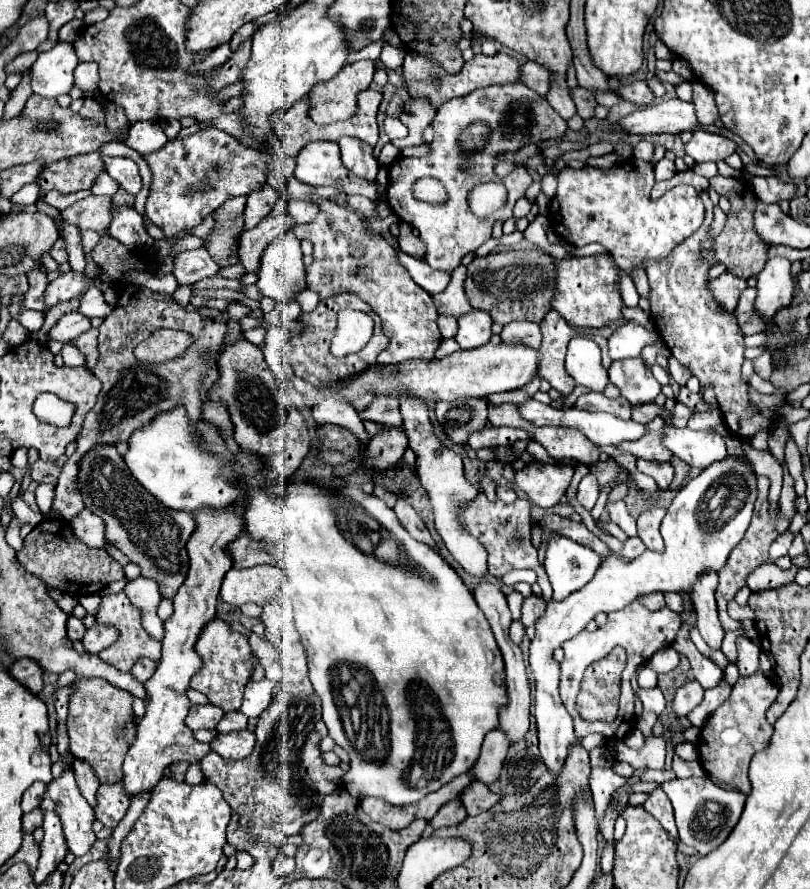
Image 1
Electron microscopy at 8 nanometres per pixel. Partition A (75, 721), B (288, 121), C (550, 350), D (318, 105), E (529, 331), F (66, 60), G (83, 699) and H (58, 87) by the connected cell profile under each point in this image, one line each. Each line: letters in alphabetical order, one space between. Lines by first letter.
A G
B
C
D
E
F H

